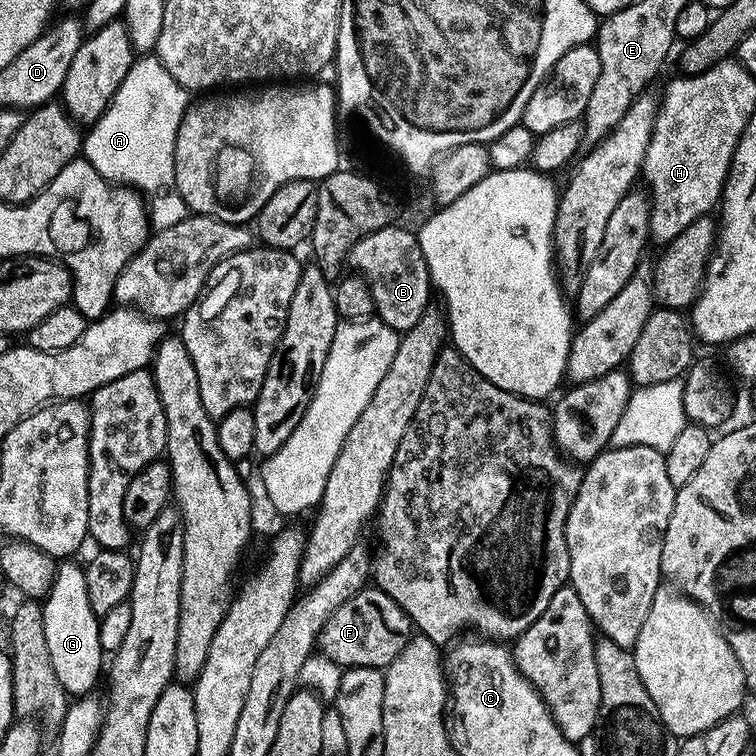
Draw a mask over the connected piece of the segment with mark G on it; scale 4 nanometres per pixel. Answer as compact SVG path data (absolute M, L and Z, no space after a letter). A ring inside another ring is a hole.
M64 562L57 567L56 578L52 581L52 588L42 605L45 618L46 641L47 645L50 646L50 655L54 664L54 671L56 671L58 676L58 682L64 687L69 697L79 698L89 695L95 689L92 687L99 680L102 680L100 667L103 664L105 667L106 653L100 644L100 621L90 606L90 598L86 592L86 578L84 577L83 567L79 563L77 565L72 563L76 562Z

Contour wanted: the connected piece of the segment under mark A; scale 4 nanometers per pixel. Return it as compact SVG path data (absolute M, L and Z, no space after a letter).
M155 55L133 59L132 69L118 86L110 106L82 140L82 156L98 174L116 185L131 186L146 197L148 219L153 229L175 226L189 215L174 174L174 142L178 126L190 103L189 93L162 66Z

